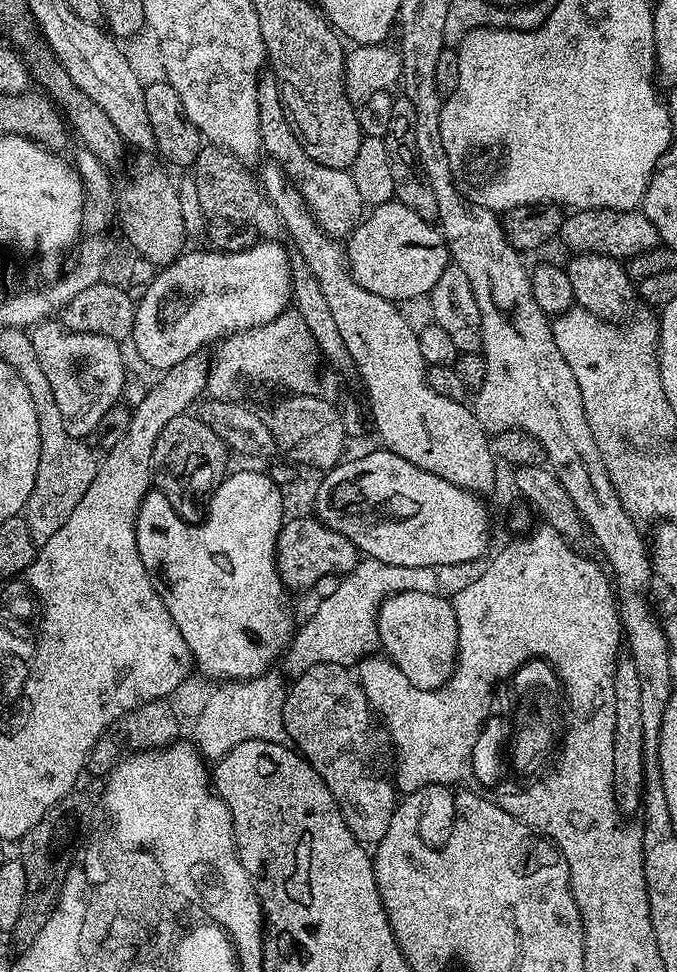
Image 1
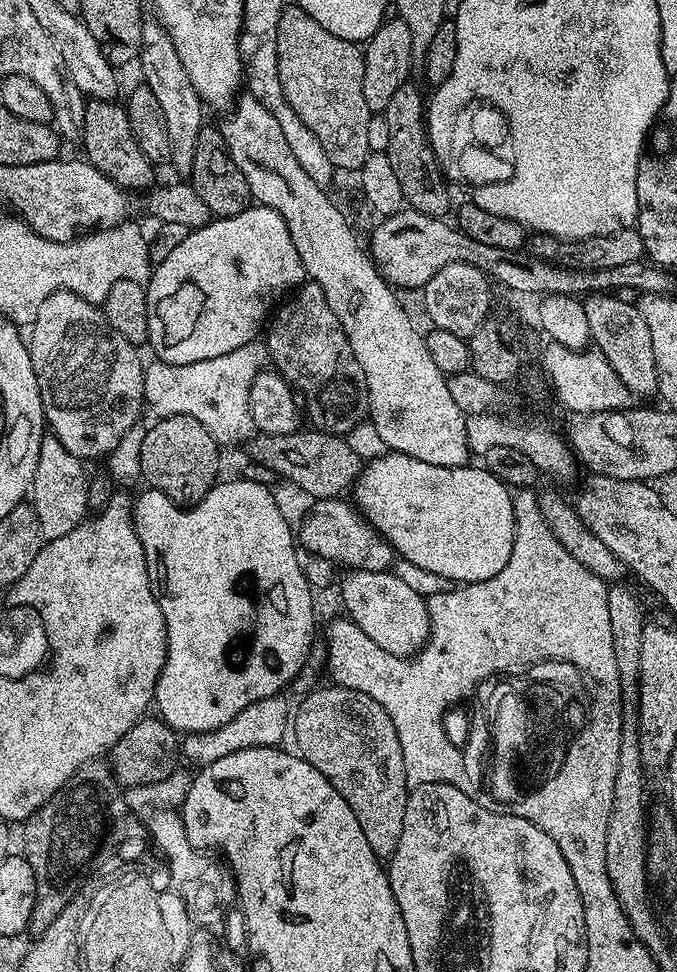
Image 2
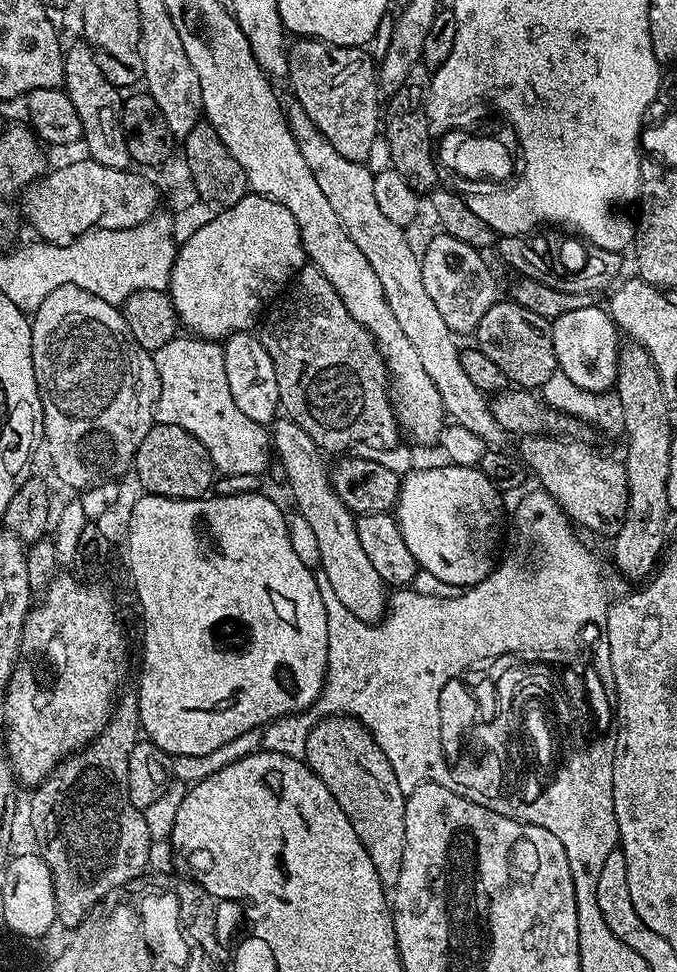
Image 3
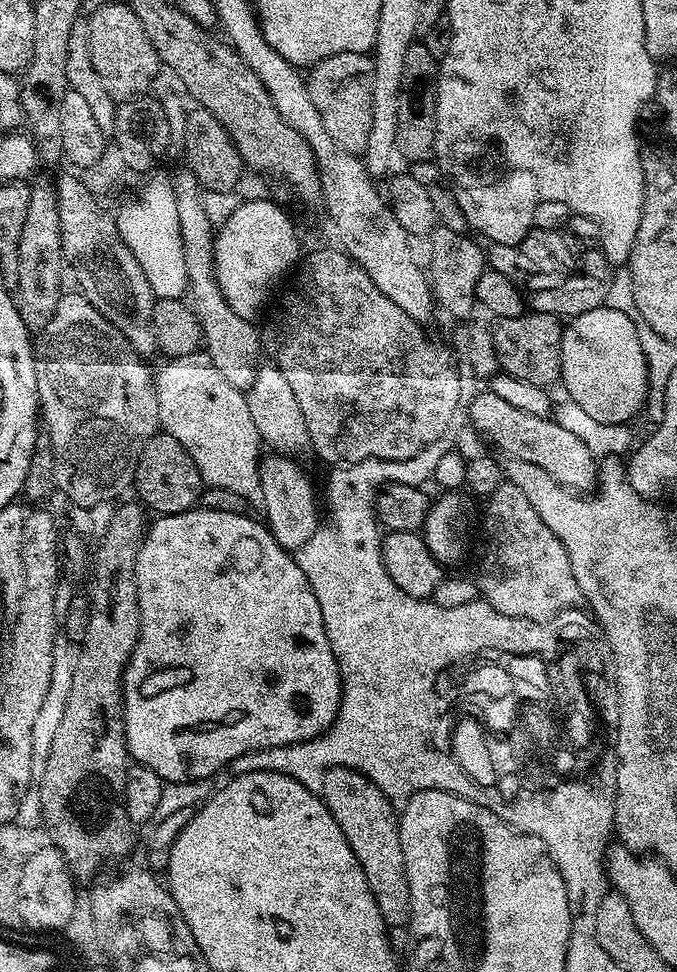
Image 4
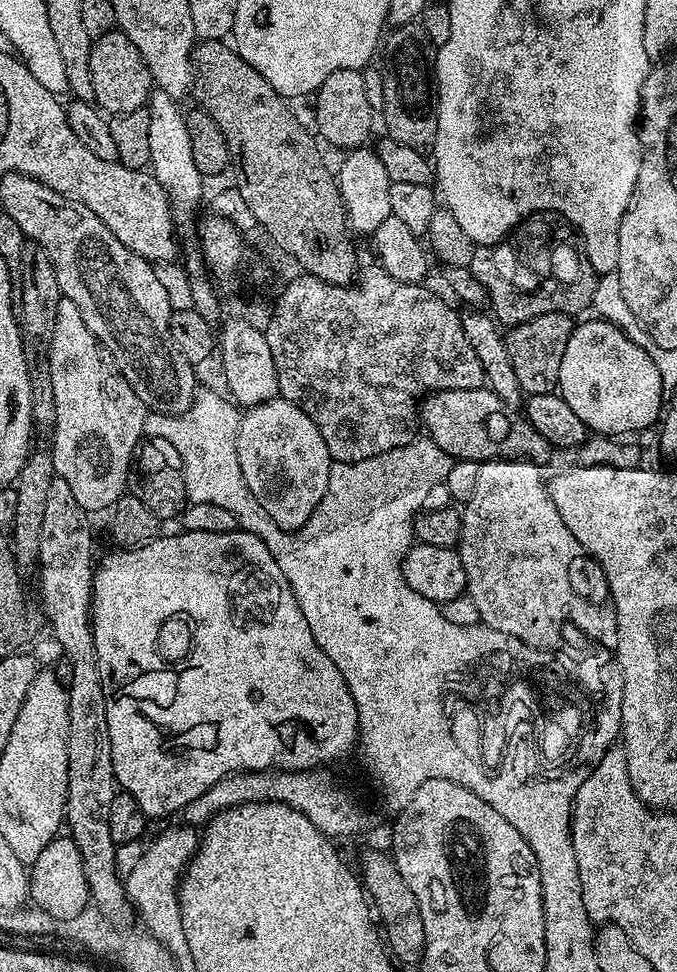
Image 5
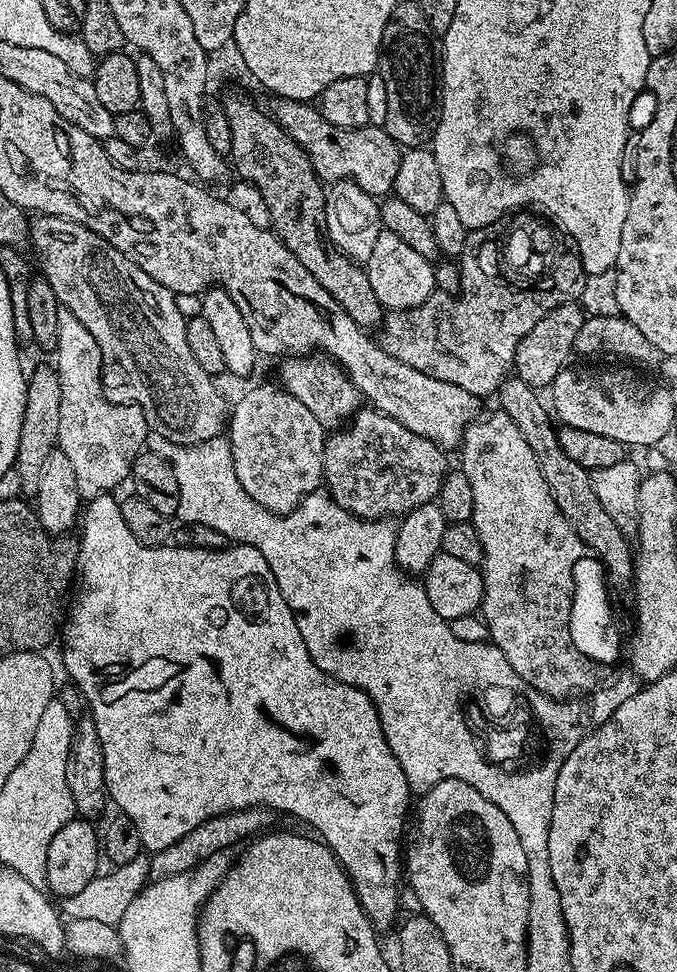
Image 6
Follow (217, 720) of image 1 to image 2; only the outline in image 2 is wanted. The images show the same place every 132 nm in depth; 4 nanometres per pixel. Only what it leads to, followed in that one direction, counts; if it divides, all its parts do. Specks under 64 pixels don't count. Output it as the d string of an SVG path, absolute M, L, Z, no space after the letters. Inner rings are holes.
M283 695L262 698L242 714L234 714L226 726L218 726L213 732L189 732L182 740L182 756L189 765L203 766L210 762L218 762L218 758L226 758L226 754L234 754L234 750L247 748L275 748L281 743L284 732L290 728L290 704L284 701ZM196 764L196 765L194 765Z

